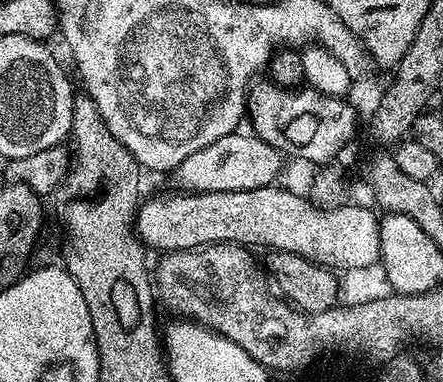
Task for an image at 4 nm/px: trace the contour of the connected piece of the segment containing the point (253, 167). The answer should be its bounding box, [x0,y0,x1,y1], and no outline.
[173,132,284,194]

